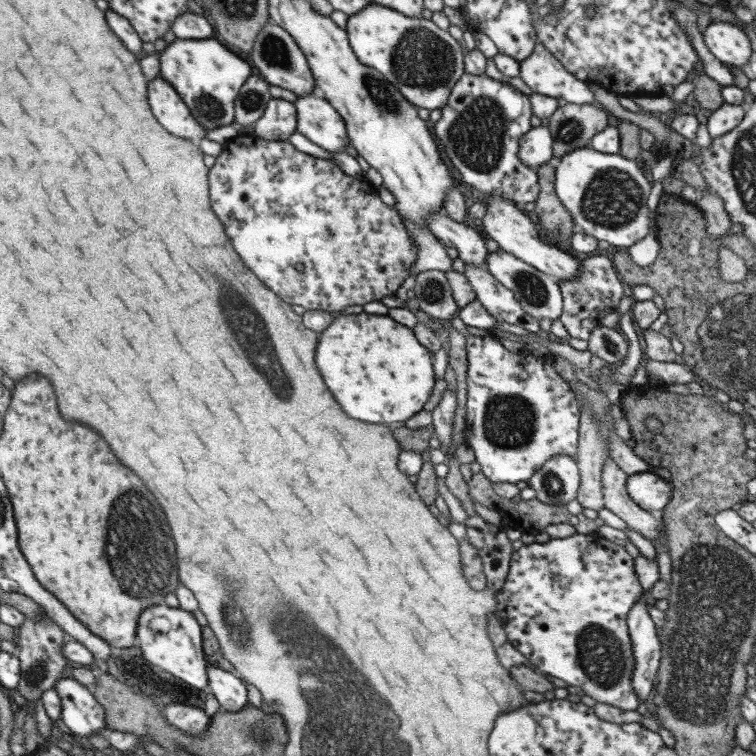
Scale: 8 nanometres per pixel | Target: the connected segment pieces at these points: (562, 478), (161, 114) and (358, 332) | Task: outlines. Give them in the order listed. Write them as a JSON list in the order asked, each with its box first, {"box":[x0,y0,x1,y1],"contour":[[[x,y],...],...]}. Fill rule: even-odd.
[{"box":[527,455,579,504],"contour":[[[555,455],[549,457],[527,481],[529,487],[535,491],[535,498],[543,504],[566,504],[576,498],[579,486],[579,475],[576,462],[569,455]]]},{"box":[147,76,206,144],"contour":[[[157,76],[147,83],[147,102],[157,122],[169,134],[194,144],[204,137],[206,129],[191,116],[172,86],[161,77]]]},{"box":[315,314,434,425],"contour":[[[375,314],[341,316],[321,332],[315,364],[325,386],[349,418],[387,425],[403,422],[421,410],[434,387],[431,352],[411,332],[387,315]]]}]

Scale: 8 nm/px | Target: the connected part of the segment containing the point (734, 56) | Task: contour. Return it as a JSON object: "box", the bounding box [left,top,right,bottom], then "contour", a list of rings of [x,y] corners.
{"box":[702,23,752,68],"contour":[[[709,23],[703,30],[702,40],[710,54],[723,65],[740,68],[752,54],[745,32],[731,23]]]}

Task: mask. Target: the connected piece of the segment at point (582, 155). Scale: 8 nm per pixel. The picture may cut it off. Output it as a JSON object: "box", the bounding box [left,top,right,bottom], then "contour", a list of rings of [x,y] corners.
{"box":[552,147,650,249],"contour":[[[591,147],[576,148],[552,160],[554,193],[567,209],[575,229],[605,240],[616,249],[626,249],[649,232],[647,195],[650,185],[633,158],[624,154],[597,152]]]}

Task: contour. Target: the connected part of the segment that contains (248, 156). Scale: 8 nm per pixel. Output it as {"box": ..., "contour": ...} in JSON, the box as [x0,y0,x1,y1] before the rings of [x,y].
{"box":[208,134,415,312],"contour":[[[236,134],[223,144],[220,153],[215,157],[215,162],[208,169],[208,195],[211,202],[211,210],[221,220],[225,234],[233,246],[233,250],[239,254],[243,264],[271,290],[279,296],[280,300],[287,304],[301,306],[305,310],[322,310],[325,312],[337,312],[345,306],[362,306],[369,302],[381,301],[384,296],[395,293],[399,285],[407,278],[409,267],[415,262],[415,245],[407,234],[404,224],[395,209],[383,204],[378,197],[377,189],[367,183],[362,177],[350,177],[341,172],[332,161],[321,160],[297,151],[288,140],[275,141],[263,140],[253,134]]]}

